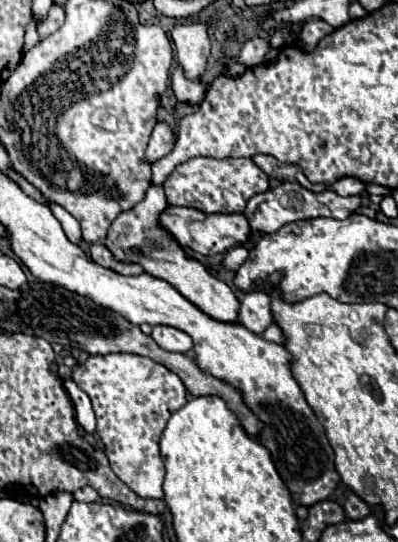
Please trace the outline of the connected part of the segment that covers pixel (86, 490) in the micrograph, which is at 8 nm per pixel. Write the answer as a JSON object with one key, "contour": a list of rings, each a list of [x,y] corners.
{"contour":[[[91,486],[79,488],[73,496],[75,496],[75,500],[79,500],[79,502],[95,502],[95,500],[99,500],[99,494],[97,494]]]}

